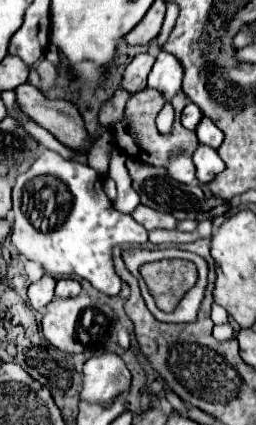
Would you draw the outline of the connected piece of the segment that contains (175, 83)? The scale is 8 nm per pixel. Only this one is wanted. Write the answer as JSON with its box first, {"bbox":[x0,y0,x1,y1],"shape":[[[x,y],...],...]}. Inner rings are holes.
{"bbox":[148,47,184,101],"shape":[[[160,47],[156,63],[148,77],[148,87],[160,91],[164,95],[164,99],[170,101],[174,95],[180,93],[183,75],[184,69],[178,59]]]}

